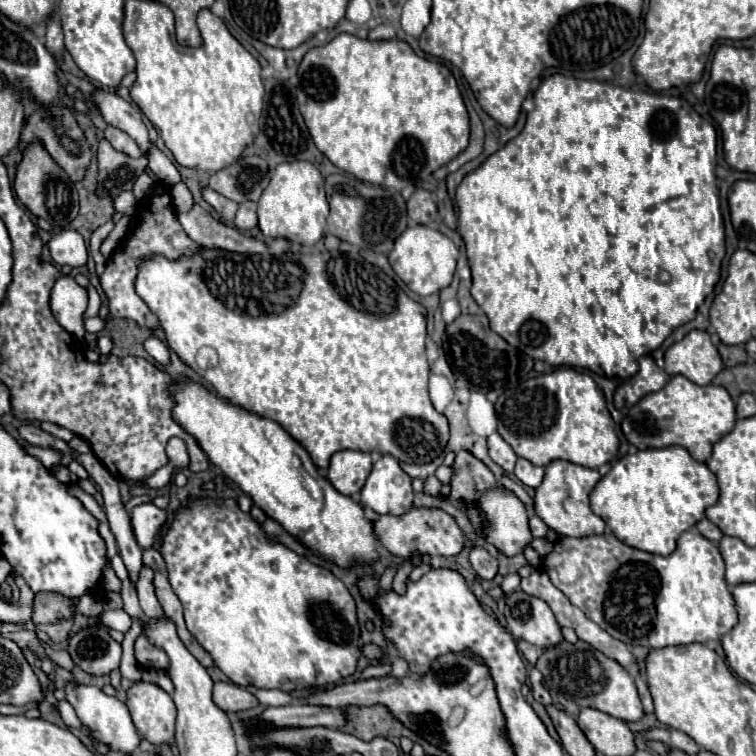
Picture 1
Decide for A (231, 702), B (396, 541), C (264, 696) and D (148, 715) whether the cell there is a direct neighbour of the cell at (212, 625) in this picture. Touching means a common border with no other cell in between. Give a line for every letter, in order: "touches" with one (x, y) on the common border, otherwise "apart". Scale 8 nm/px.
A: touches (238, 685)
B: apart
C: touches (267, 687)
D: apart

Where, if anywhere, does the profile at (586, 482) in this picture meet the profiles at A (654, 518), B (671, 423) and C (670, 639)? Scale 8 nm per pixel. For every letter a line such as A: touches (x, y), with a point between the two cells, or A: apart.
A: touches (590, 506)
B: apart
C: touches (583, 535)

